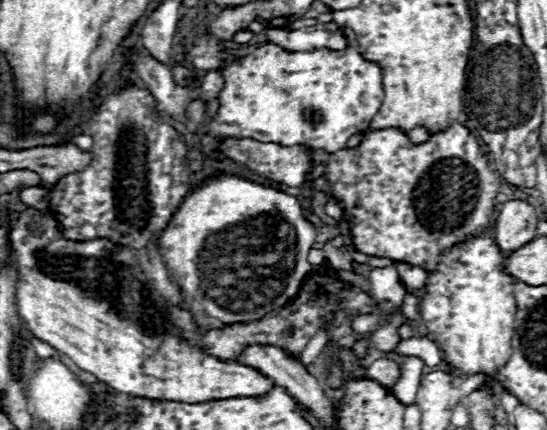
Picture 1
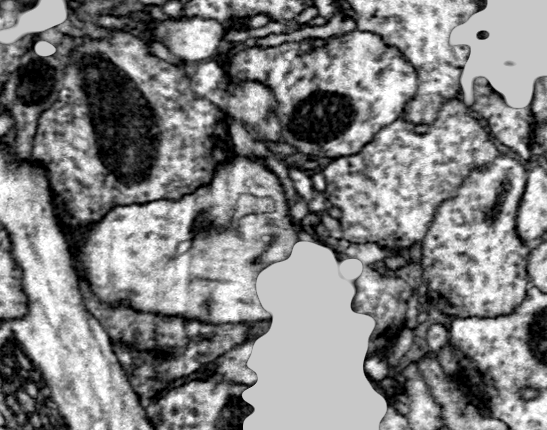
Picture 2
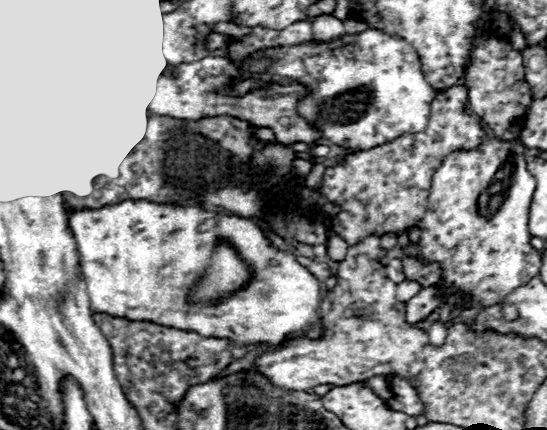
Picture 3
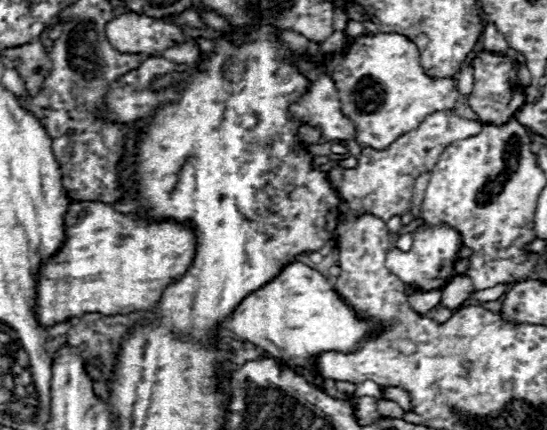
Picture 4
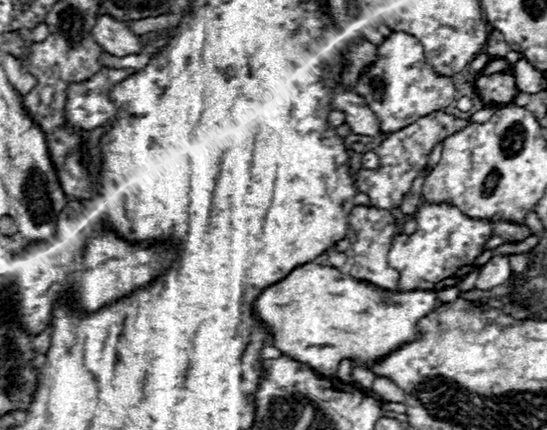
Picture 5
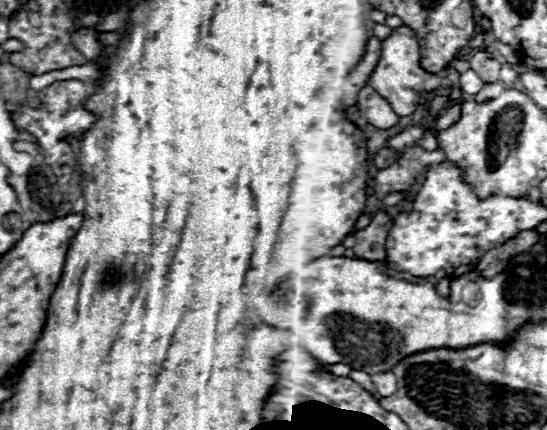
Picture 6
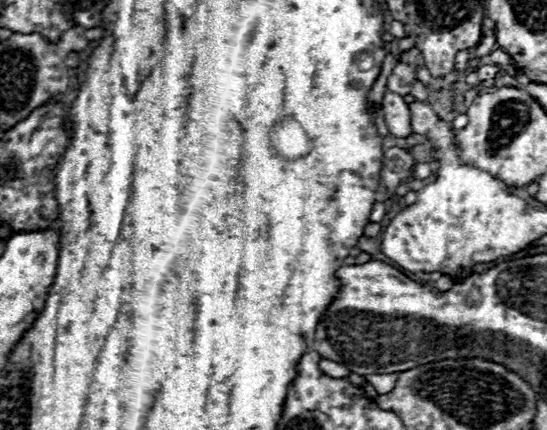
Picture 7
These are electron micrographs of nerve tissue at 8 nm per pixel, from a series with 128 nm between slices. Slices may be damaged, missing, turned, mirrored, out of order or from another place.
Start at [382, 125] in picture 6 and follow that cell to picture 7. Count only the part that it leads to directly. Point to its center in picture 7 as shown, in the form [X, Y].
[397, 113]

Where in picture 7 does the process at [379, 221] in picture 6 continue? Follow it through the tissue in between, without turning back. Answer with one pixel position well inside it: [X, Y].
[368, 244]

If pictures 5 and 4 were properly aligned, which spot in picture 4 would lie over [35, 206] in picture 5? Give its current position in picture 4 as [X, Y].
[38, 203]

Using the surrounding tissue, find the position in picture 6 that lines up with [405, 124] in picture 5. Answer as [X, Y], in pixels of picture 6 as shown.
[401, 115]

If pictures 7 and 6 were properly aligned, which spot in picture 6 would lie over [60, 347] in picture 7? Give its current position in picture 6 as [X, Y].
[60, 350]

